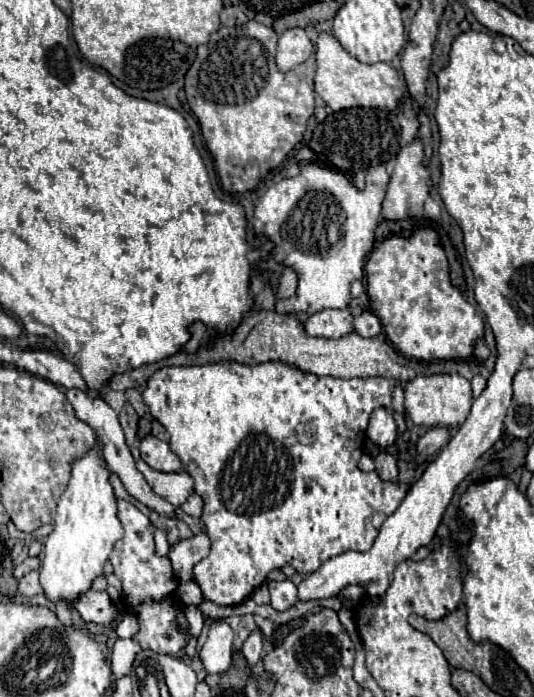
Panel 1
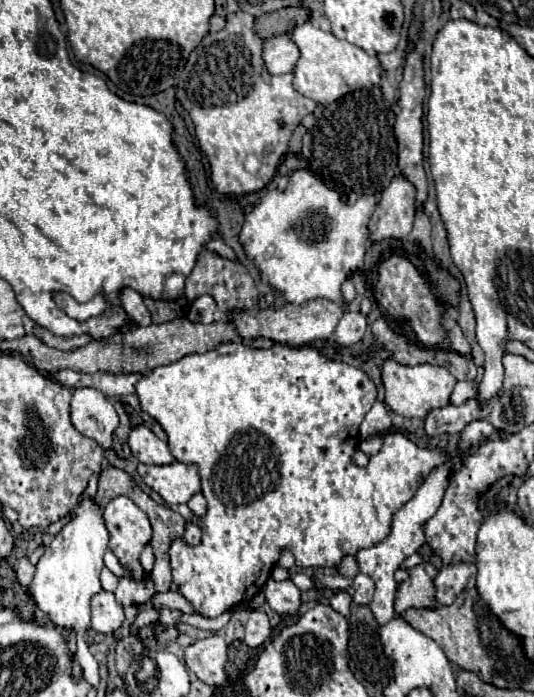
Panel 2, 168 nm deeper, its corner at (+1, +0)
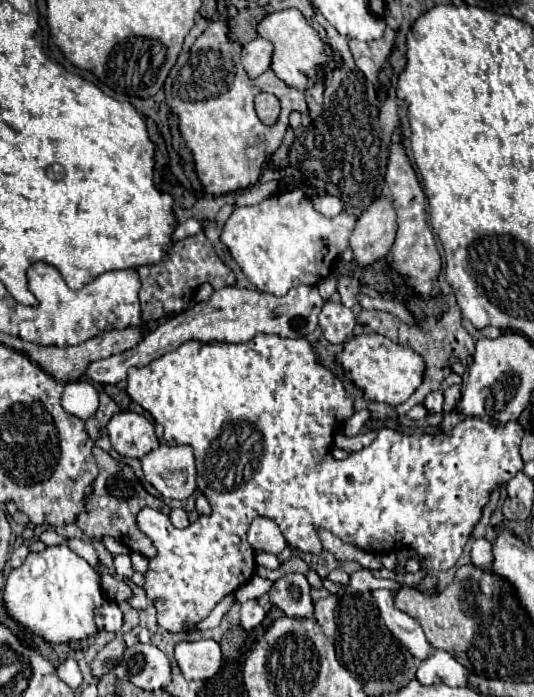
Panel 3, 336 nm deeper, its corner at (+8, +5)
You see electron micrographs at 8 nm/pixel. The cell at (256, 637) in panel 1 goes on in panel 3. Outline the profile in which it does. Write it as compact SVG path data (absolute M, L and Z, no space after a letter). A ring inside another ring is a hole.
M247 600L241 604L241 626L245 630L253 630L265 618L265 610L257 604L257 600Z

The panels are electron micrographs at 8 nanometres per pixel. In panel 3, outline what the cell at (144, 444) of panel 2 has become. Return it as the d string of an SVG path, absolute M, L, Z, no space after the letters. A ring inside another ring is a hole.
M137 412L113 414L113 418L107 424L107 434L111 446L121 456L129 458L141 458L149 450L155 450L159 446L153 432L153 424Z

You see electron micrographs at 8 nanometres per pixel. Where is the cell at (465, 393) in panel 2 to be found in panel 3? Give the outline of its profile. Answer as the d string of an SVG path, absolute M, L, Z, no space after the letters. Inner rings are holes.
M439 390L433 392L433 394L429 394L429 396L425 398L423 406L427 408L429 414L439 414L439 412L441 412L441 406L443 406L443 394L441 394Z

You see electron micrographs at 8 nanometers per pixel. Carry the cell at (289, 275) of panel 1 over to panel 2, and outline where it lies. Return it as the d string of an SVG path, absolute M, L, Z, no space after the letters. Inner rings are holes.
M214 237L208 245L206 245L206 249L208 251L214 251L214 253L218 253L220 257L224 257L224 259L230 259L230 261L236 261L236 253L232 251L232 247L224 241L224 239L218 239L218 237Z

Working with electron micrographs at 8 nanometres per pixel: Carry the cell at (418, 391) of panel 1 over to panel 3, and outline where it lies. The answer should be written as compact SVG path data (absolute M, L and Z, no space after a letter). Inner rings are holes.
M359 334L349 338L343 350L335 356L335 362L345 370L345 378L363 392L363 398L385 402L389 406L405 402L419 388L421 370L425 370L425 362L421 362L417 352L403 348L381 334Z

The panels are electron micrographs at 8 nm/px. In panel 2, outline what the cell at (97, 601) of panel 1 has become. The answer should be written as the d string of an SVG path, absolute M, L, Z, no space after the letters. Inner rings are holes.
M100 591L92 597L92 629L100 633L114 633L124 625L122 605L116 603L114 593Z

